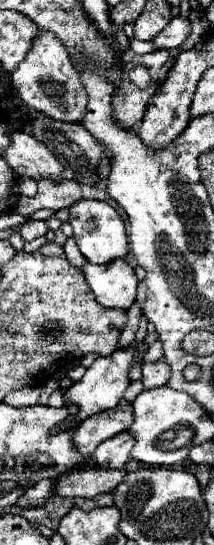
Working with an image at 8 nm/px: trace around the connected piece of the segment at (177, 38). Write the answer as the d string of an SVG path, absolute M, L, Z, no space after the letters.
M176 16L168 22L166 30L160 32L152 42L162 50L172 50L172 48L178 48L190 34L190 20L184 18L184 16Z

